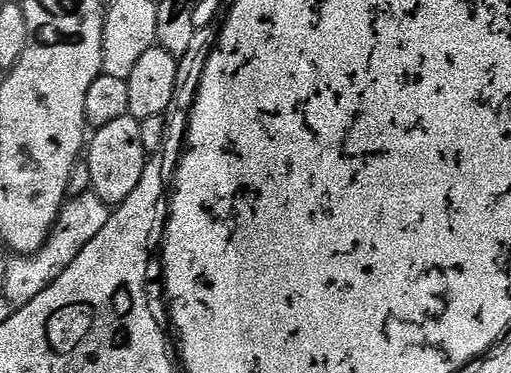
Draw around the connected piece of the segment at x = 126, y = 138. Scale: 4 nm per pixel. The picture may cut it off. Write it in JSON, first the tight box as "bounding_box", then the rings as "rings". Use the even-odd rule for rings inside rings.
{"bounding_box":[84,114,148,208],"rings":[[[128,114],[111,121],[109,125],[97,128],[89,136],[88,150],[84,155],[84,167],[90,170],[89,186],[110,208],[120,206],[136,189],[140,177],[144,177],[148,156],[144,149],[144,141],[140,141],[140,122],[133,115]]]}

